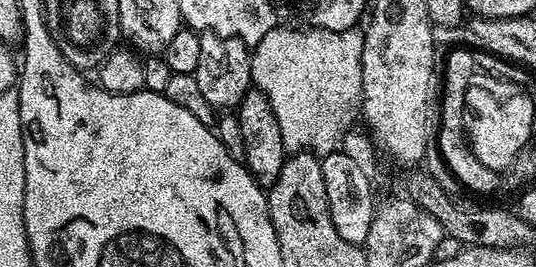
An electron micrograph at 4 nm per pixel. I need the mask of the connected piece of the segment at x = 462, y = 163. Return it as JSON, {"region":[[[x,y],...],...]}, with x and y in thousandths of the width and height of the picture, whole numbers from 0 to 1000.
{"region":[[[853,180],[826,225],[826,326],[819,345],[823,464],[817,472],[815,554],[826,607],[838,625],[841,655],[860,689],[871,723],[892,719],[905,734],[910,719],[933,708],[938,689],[937,648],[916,637],[916,622],[901,622],[894,592],[886,592],[882,554],[868,513],[868,356],[875,318],[892,296],[894,210],[888,191],[873,195],[868,180]]]}

